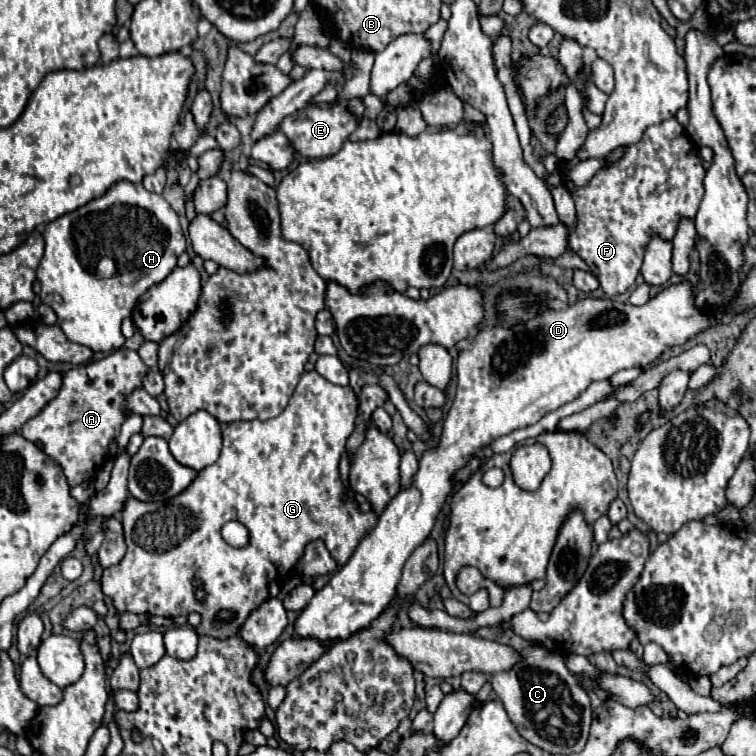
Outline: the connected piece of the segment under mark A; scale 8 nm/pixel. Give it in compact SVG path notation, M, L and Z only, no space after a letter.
M124 346L102 360L76 366L64 374L58 396L36 418L22 426L22 436L36 442L50 460L60 464L70 486L94 480L104 458L110 454L108 446L118 438L120 426L128 416L126 396L142 386L146 374L148 366L140 360L138 352Z

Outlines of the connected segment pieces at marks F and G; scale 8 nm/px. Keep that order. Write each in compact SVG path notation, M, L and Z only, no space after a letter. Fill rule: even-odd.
M676 118L648 128L642 140L626 146L626 156L598 170L584 188L574 188L578 226L570 234L570 248L594 270L608 296L624 294L640 274L642 256L652 234L672 240L680 218L694 218L704 194L704 168Z
M316 370L304 372L280 416L264 422L250 420L226 424L222 430L224 448L220 458L200 470L196 480L180 496L166 502L140 502L130 496L122 510L128 552L120 564L106 568L102 574L102 590L112 598L116 610L150 612L154 616L168 618L198 612L202 616L198 634L226 640L238 632L252 610L278 594L282 582L294 570L308 542L322 538L332 558L344 566L360 540L376 526L378 520L374 512L362 514L352 496L348 496L346 502L342 500L344 486L338 462L354 430L357 410L358 399L350 386L330 384ZM226 520L238 520L250 530L250 544L246 548L232 548L222 540L220 528ZM192 578L200 578L206 592L204 602L196 600ZM220 610L232 610L234 618L228 622L218 620Z

